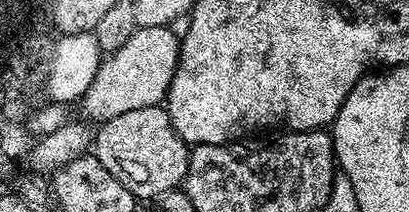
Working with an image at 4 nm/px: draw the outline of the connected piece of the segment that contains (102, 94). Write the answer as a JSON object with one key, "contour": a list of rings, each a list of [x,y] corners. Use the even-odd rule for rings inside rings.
{"contour":[[[158,25],[157,27],[138,26],[136,31],[121,45],[117,52],[108,54],[98,67],[94,75],[93,83],[85,90],[83,102],[85,101],[85,113],[87,116],[97,119],[96,121],[107,121],[116,118],[126,111],[160,104],[167,95],[169,83],[176,71],[179,62],[180,36],[172,32],[170,26]]]}

